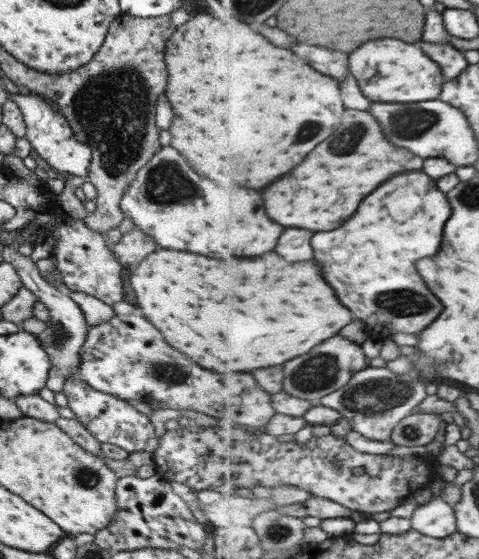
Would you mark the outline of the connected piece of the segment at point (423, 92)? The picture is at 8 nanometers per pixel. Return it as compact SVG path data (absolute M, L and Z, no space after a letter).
M394 38L374 40L374 42L366 42L364 46L360 46L350 56L350 72L358 78L358 84L360 84L362 92L374 102L424 102L424 100L438 100L438 96L442 94L446 85L446 80L442 78L442 68L436 62L432 62L414 44L406 44L406 42L394 40Z

